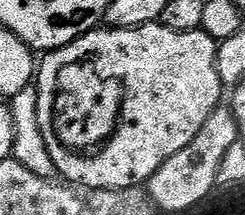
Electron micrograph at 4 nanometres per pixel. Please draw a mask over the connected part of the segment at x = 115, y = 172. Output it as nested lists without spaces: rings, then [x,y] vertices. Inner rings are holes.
[[[151,22],[145,26],[134,26],[130,30],[104,28],[104,46],[116,54],[116,75],[128,82],[128,106],[124,109],[124,126],[116,134],[116,142],[111,142],[104,154],[104,166],[84,166],[84,162],[76,162],[76,158],[66,160],[60,158],[61,179],[85,186],[88,192],[94,190],[125,190],[135,186],[143,187],[149,178],[170,160],[170,156],[178,156],[202,132],[202,124],[210,120],[215,110],[221,109],[220,97],[225,97],[226,88],[220,82],[216,67],[216,39],[211,38],[203,28],[194,32],[174,32],[174,28],[166,28],[159,22]]]

